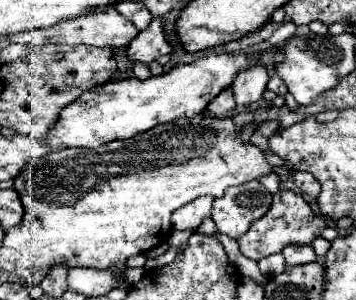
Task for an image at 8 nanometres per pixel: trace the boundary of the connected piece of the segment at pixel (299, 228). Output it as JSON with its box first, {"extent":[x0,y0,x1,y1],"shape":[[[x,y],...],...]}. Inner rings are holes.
{"extent":[237,187,327,261],"shape":[[[281,187],[279,193],[273,195],[273,205],[271,205],[269,213],[265,213],[265,217],[261,217],[261,221],[255,221],[249,227],[249,233],[245,233],[245,237],[239,237],[237,243],[245,257],[259,261],[261,257],[279,253],[287,245],[309,245],[315,237],[321,235],[321,231],[325,227],[327,227],[327,221],[321,215],[317,215],[299,193],[295,193],[287,187]]]}

